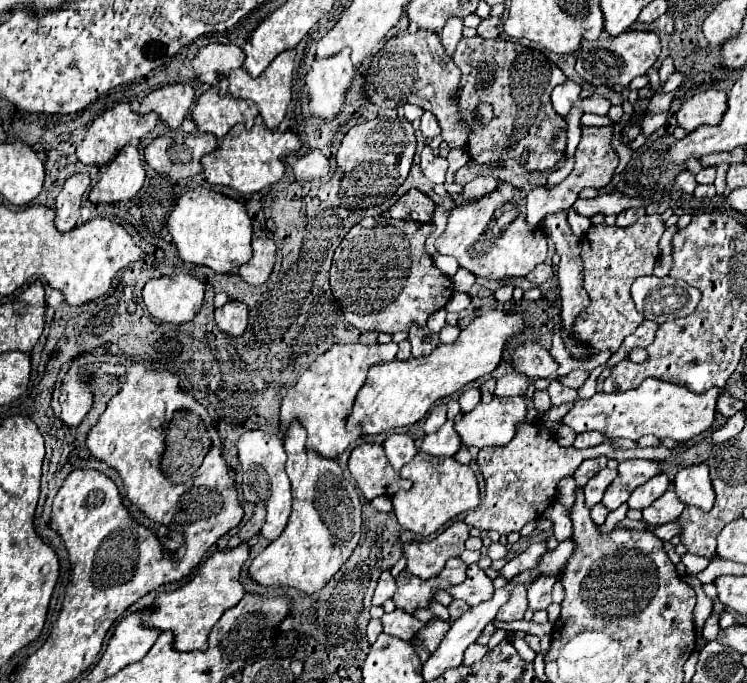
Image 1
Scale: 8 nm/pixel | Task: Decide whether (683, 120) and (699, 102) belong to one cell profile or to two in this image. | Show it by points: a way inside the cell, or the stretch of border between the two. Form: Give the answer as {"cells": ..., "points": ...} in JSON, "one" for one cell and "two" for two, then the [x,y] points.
{"cells":"one","points":[[684,121]]}

